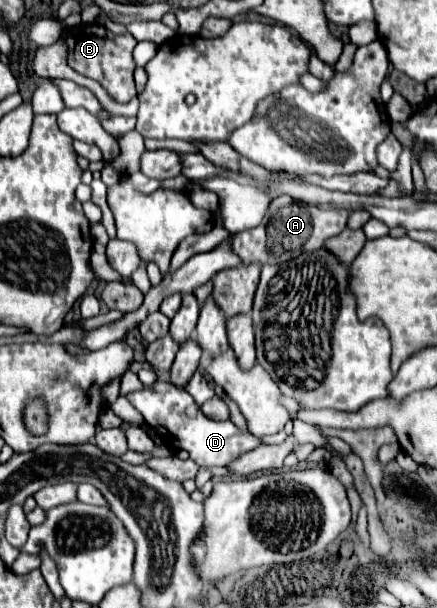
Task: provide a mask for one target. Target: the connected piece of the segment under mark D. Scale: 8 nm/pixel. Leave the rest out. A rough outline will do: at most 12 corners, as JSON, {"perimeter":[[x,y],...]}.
{"perimeter":[[170,381],[128,393],[144,421],[200,467],[228,465],[262,439],[208,419]]}

